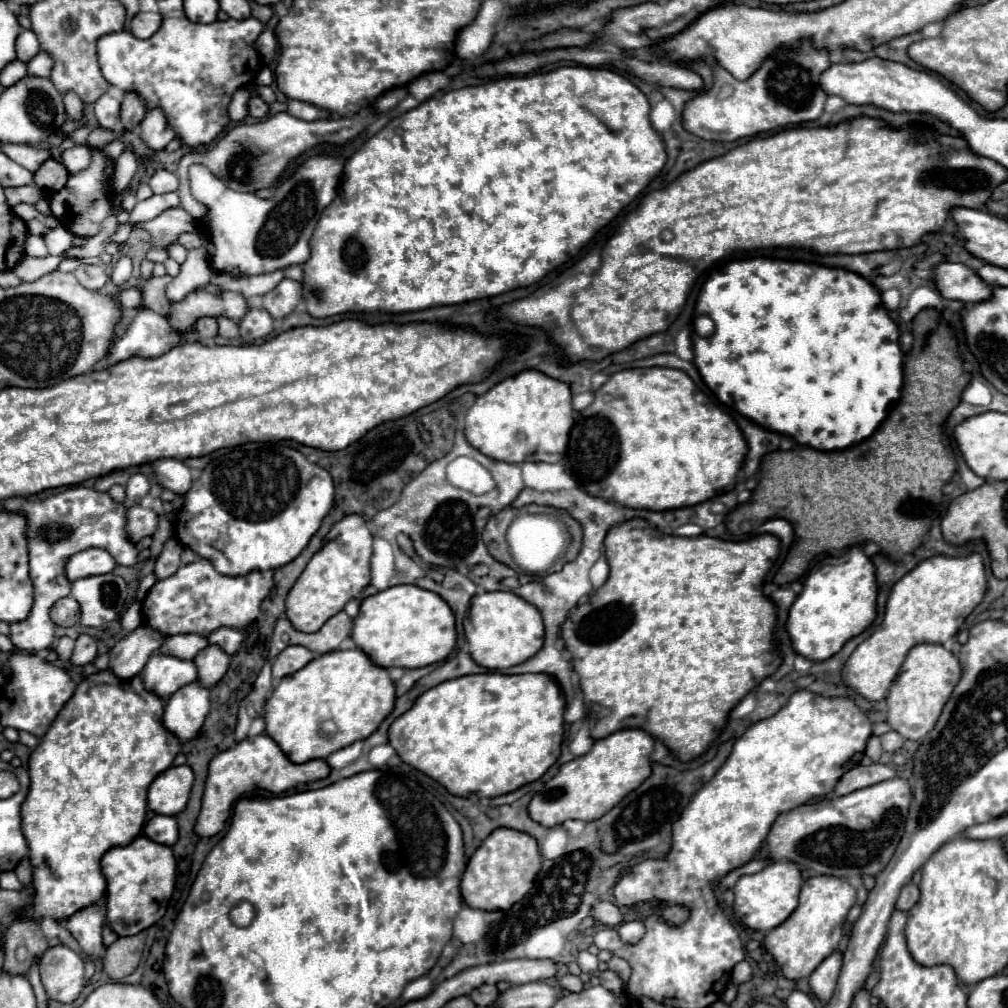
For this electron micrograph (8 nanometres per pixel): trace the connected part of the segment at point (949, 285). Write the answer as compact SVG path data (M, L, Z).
M942 263L936 267L936 287L946 299L982 303L992 297L992 287L974 269L962 263Z

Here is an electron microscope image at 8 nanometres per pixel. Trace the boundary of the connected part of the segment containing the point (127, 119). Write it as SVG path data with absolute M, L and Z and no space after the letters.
M136 93L124 95L122 109L120 109L120 123L126 131L134 131L140 125L142 117L146 117L146 113L148 113L148 107Z

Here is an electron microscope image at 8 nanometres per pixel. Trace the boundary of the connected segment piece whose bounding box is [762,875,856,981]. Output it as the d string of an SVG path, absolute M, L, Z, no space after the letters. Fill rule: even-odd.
M810 877L800 891L798 909L776 929L764 937L764 949L772 955L782 975L790 981L808 977L832 951L836 951L842 937L842 923L856 901L856 891L838 877Z

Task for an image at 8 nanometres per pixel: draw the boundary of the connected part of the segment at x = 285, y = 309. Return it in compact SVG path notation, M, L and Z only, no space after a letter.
M284 279L276 289L262 295L260 301L274 319L286 319L300 303L300 283Z

